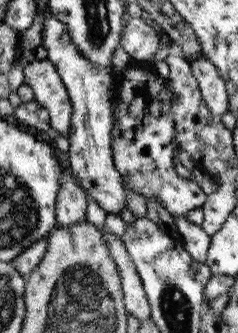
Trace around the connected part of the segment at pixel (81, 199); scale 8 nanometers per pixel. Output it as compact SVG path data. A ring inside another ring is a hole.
M63 169L55 199L55 217L58 225L67 226L85 220L85 207L87 207L85 193L75 185L69 171Z

